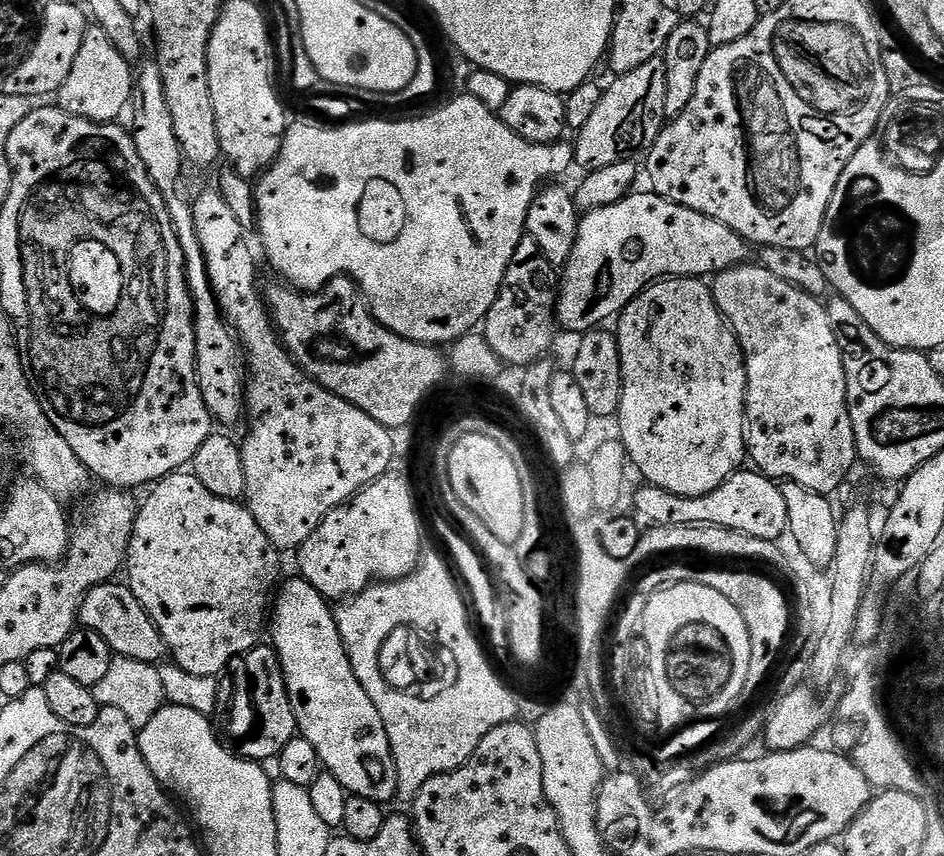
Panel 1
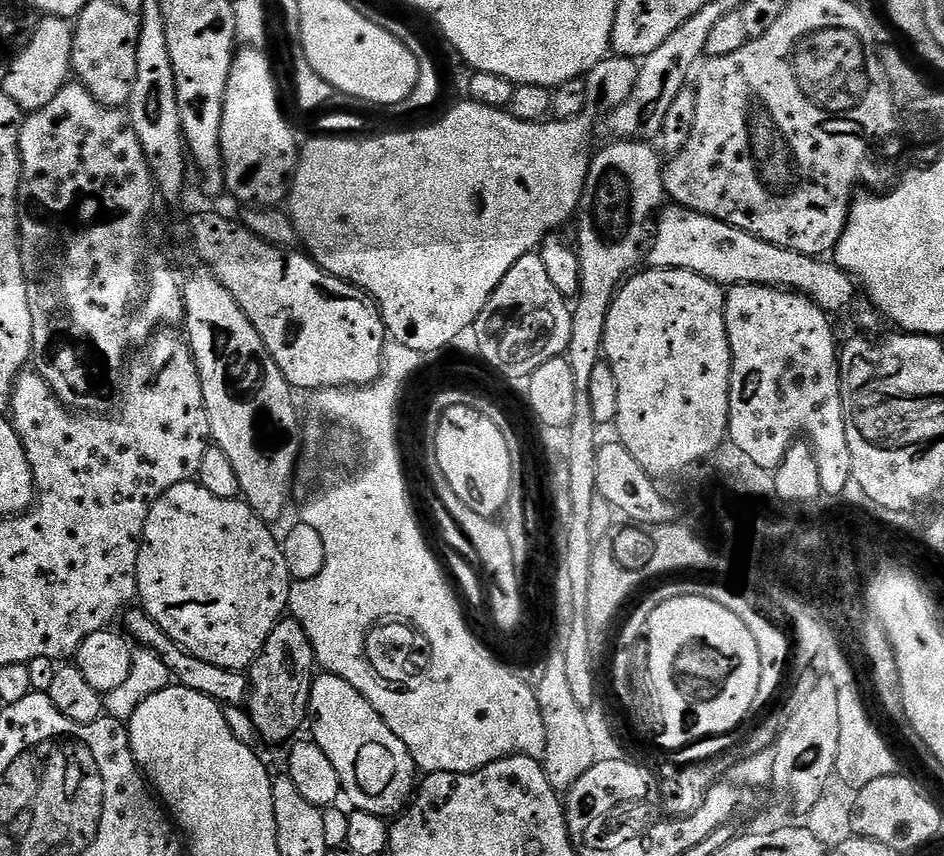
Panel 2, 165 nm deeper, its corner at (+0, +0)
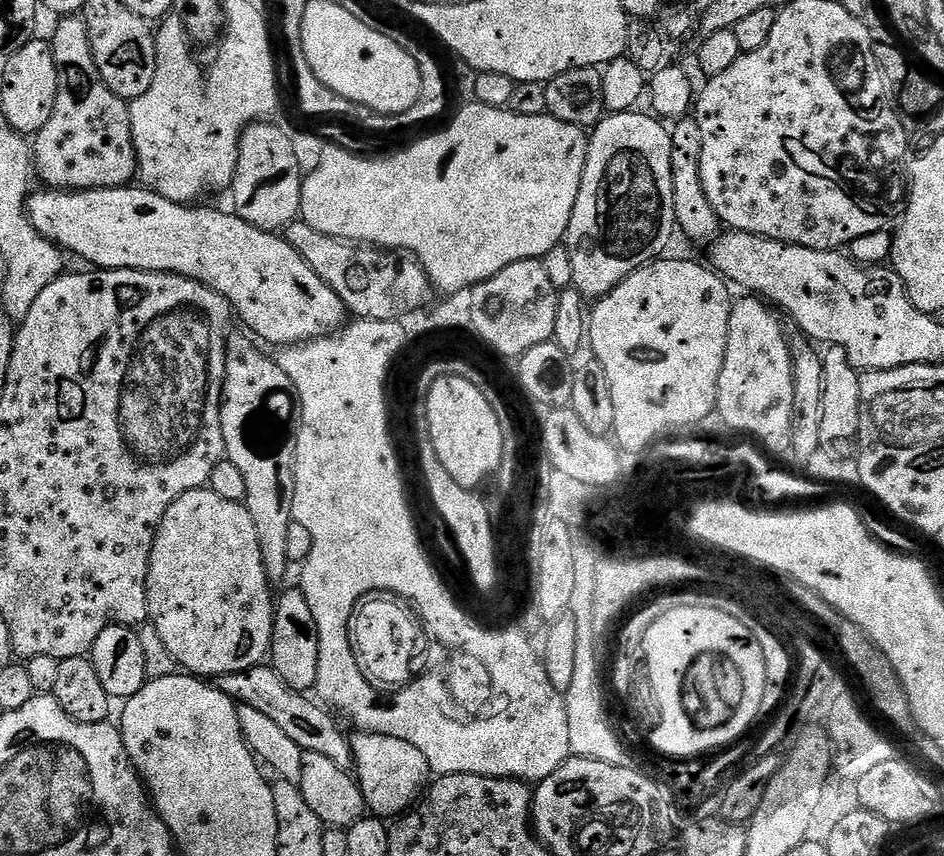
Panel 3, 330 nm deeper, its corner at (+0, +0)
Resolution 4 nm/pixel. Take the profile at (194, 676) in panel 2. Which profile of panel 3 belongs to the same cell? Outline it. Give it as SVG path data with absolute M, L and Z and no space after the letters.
M267 663L255 664L250 670L238 670L234 674L222 674L215 677L214 683L218 690L222 690L222 694L235 700L237 705L252 706L259 713L266 714L303 751L323 754L342 771L353 771L352 741L349 733L340 729L341 721L311 695L296 692L286 682L282 682L280 675Z

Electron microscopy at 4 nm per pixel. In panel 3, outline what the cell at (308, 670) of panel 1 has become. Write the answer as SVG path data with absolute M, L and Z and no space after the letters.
M361 731L355 735L351 737L354 779L360 785L367 811L377 818L396 818L407 813L429 787L426 757L410 742L402 742L402 738Z

